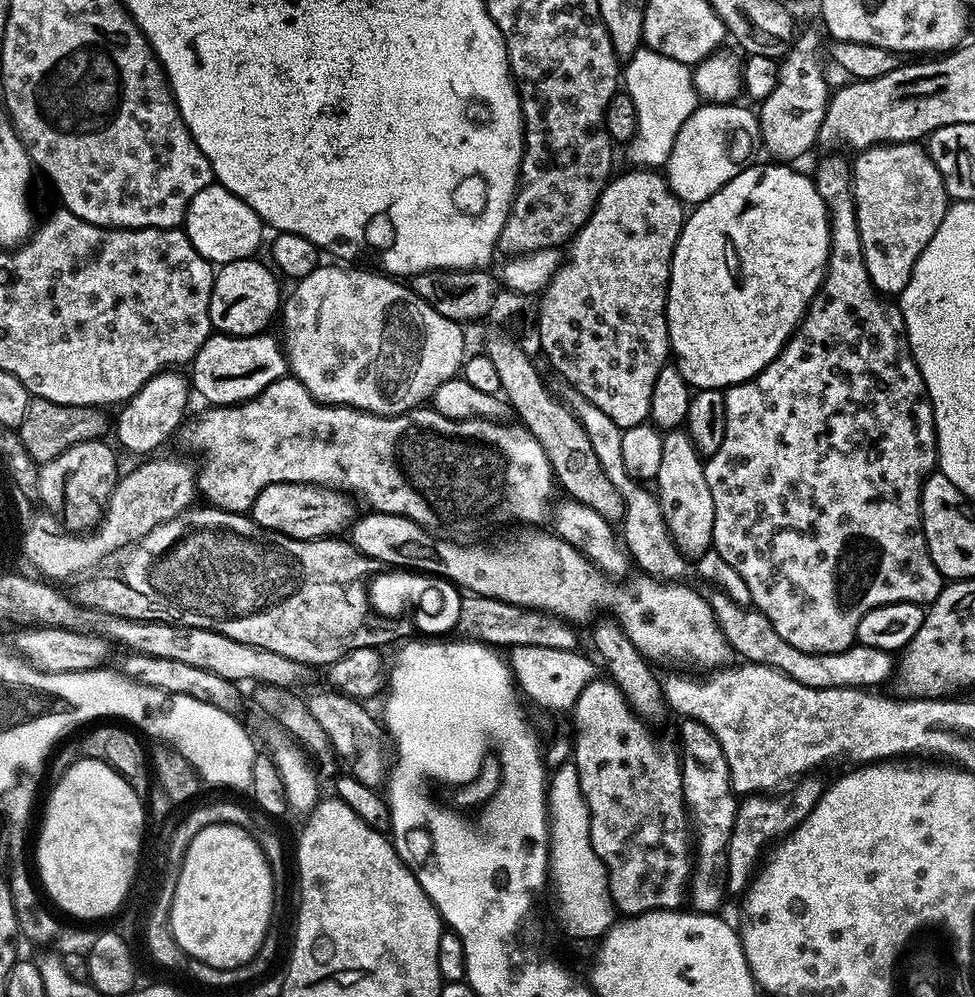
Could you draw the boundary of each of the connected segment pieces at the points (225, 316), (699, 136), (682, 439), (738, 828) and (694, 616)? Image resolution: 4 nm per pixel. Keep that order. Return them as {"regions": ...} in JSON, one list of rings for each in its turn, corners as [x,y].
{"regions":[[[[249,258],[219,265],[210,290],[210,322],[217,333],[225,336],[259,336],[282,308],[282,292],[277,273],[260,258]]],[[[704,102],[694,110],[694,114],[690,114],[690,118],[686,118],[686,122],[682,122],[682,130],[678,130],[668,155],[666,179],[668,189],[685,205],[700,204],[722,190],[722,186],[733,180],[753,159],[752,151],[758,148],[760,121],[753,109],[751,112],[738,105],[736,102]]],[[[668,430],[663,433],[661,466],[654,479],[654,495],[660,502],[660,509],[668,527],[668,535],[676,545],[676,551],[685,557],[699,558],[703,552],[712,548],[712,531],[714,530],[714,498],[710,498],[710,486],[706,486],[704,477],[705,461],[700,451],[694,446],[687,431]]],[[[812,778],[801,779],[799,781],[801,784],[793,792],[777,791],[775,794],[748,794],[737,803],[734,830],[730,834],[730,842],[728,843],[727,891],[729,893],[743,893],[757,869],[762,853],[765,851],[764,846],[779,841],[796,829],[820,800],[825,785],[819,784],[816,780],[808,779]]],[[[369,511],[369,516],[361,515],[350,529],[350,543],[371,560],[380,561],[381,565],[391,566],[396,570],[415,570],[430,576],[440,577],[455,584],[460,590],[473,596],[485,596],[502,602],[510,602],[519,608],[534,608],[537,612],[548,612],[559,616],[565,622],[581,626],[587,620],[595,621],[596,612],[609,612],[611,619],[634,642],[634,646],[644,659],[660,664],[681,664],[684,668],[710,668],[720,670],[733,659],[732,645],[724,637],[720,623],[716,621],[716,612],[707,599],[703,600],[692,588],[681,582],[665,582],[647,574],[639,574],[629,584],[618,584],[612,576],[605,573],[581,554],[577,548],[570,546],[562,537],[540,530],[520,530],[501,548],[483,548],[480,544],[455,544],[452,538],[441,538],[427,528],[418,526],[410,518],[395,516],[385,512]]]]}

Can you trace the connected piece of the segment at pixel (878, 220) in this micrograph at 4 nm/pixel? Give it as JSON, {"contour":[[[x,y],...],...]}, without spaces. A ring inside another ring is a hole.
{"contour":[[[916,142],[906,144],[873,144],[863,149],[860,156],[851,165],[852,196],[856,200],[856,221],[858,234],[862,238],[862,254],[866,262],[866,270],[870,274],[870,282],[881,294],[898,294],[910,278],[914,270],[914,262],[926,250],[930,238],[942,226],[942,218],[950,203],[948,191],[944,189],[942,174],[928,157],[927,147]]]}

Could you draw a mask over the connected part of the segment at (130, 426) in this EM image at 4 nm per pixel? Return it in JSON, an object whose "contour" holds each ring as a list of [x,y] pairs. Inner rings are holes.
{"contour":[[[165,370],[156,376],[151,376],[147,382],[119,409],[120,417],[114,420],[114,436],[120,439],[121,449],[129,448],[132,452],[152,452],[160,448],[185,423],[184,411],[188,408],[188,392],[190,396],[190,380],[187,375],[179,376],[179,371]]]}

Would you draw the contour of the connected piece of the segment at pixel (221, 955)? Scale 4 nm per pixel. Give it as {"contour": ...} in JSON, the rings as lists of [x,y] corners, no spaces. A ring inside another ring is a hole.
{"contour":[[[207,825],[190,842],[180,864],[171,909],[171,937],[185,957],[201,960],[215,968],[237,968],[256,957],[256,952],[269,935],[268,923],[272,920],[272,903],[276,900],[277,885],[271,867],[251,831],[238,825]]]}

